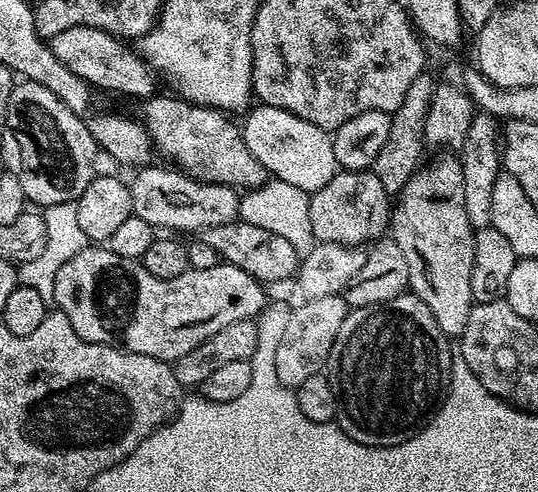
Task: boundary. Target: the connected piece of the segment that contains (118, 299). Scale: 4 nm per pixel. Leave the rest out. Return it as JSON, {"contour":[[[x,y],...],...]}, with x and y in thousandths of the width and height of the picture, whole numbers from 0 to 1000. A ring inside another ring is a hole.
{"contour":[[[160,498],[147,514],[139,514],[139,522],[132,522],[132,530],[117,537],[110,547],[110,555],[102,555],[102,604],[99,606],[99,616],[104,630],[117,634],[125,644],[125,652],[132,652],[132,669],[139,669],[139,677],[147,677],[147,685],[154,685],[164,697],[208,699],[212,693],[221,693],[223,703],[234,713],[249,713],[260,722],[288,726],[310,740],[320,740],[323,734],[335,734],[344,720],[362,711],[366,703],[379,697],[403,671],[407,661],[420,665],[446,648],[476,650],[496,622],[496,606],[487,577],[480,575],[476,567],[470,567],[459,555],[452,555],[452,547],[444,547],[437,539],[416,530],[405,530],[392,547],[370,547],[368,551],[353,547],[342,551],[333,563],[297,567],[296,563],[281,563],[281,555],[273,555],[273,547],[260,530],[221,522],[214,514],[206,514],[201,500]]]}

